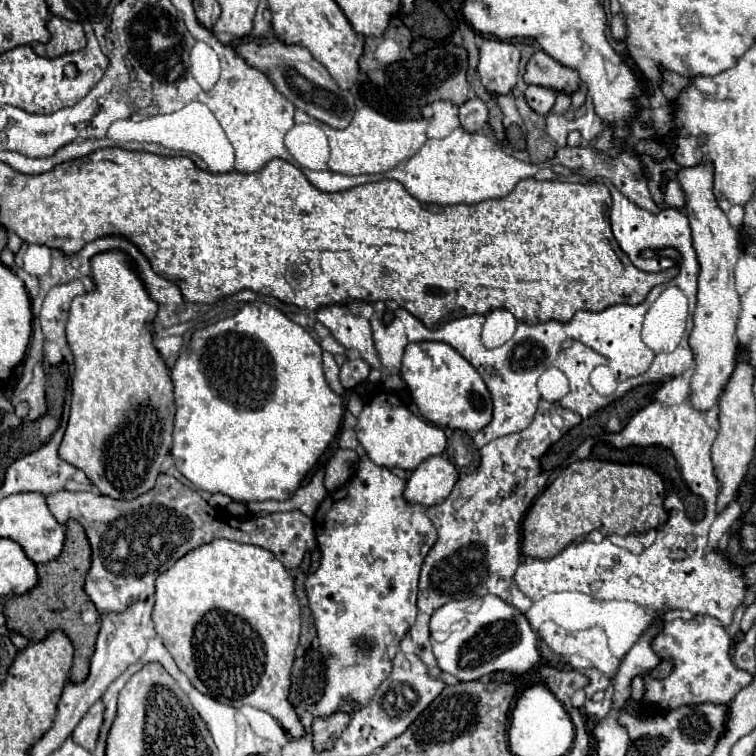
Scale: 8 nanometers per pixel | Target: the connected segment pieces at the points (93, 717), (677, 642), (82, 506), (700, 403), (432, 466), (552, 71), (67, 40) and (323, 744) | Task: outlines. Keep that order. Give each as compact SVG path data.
M98 700L98 702L86 712L86 716L80 720L80 724L76 726L76 730L74 730L74 734L72 734L74 742L92 752L92 750L96 748L96 740L98 740L102 722L104 722L104 702Z
M696 616L692 620L672 620L666 622L664 630L652 642L656 654L660 658L674 658L674 670L664 680L654 680L644 676L646 694L642 704L648 706L650 712L666 712L676 710L684 704L700 704L700 702L716 702L728 704L744 686L752 682L752 674L738 668L730 658L730 638L716 618Z
M160 474L156 478L156 486L134 500L116 500L116 498L94 494L94 492L60 490L56 494L48 494L46 502L48 502L48 508L52 510L52 516L60 524L64 524L68 518L74 518L86 530L86 536L92 546L92 568L86 576L86 594L92 598L98 612L120 612L120 610L126 610L132 602L152 596L154 582L164 570L168 570L186 552L190 552L202 544L208 544L216 538L236 540L236 542L244 542L244 544L256 544L264 550L270 550L288 570L296 570L300 566L304 554L316 548L314 522L300 510L290 510L284 514L276 512L276 514L258 516L252 520L240 520L230 514L226 514L226 518L224 518L224 514L218 508L212 508L196 490L184 486L180 480L176 480L174 476L166 476L166 474Z
M710 162L680 168L676 180L686 198L686 216L692 228L694 250L700 258L698 302L692 316L694 328L690 332L690 346L696 354L696 370L690 382L690 404L696 410L706 412L712 406L718 406L718 398L736 368L736 324L740 314L740 300L734 288L734 266L742 254L742 242L740 234L730 226L726 214L718 208L718 202L712 192L714 166Z
M442 456L426 458L408 478L404 500L410 504L434 506L444 502L458 480L458 470Z
M538 50L530 56L530 60L526 64L526 72L524 72L524 82L552 88L552 90L564 92L564 94L572 94L580 86L580 78L578 78L576 70L562 66L560 62L556 62L552 56L548 56L542 50Z
M52 16L48 20L48 30L52 34L48 44L32 44L34 52L44 58L58 58L62 54L70 54L82 50L86 46L86 36L80 22L70 22L60 16Z
M336 712L330 718L314 718L312 722L312 744L316 752L322 752L322 748L330 750L338 736L346 730L350 722L350 716L344 712Z

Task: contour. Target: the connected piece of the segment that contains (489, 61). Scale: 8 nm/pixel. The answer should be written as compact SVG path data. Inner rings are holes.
M486 38L480 46L478 74L484 86L492 92L506 94L516 86L520 50L505 40Z

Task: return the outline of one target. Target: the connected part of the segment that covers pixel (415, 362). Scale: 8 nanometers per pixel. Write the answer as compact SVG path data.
M412 342L404 348L400 378L406 382L420 414L442 428L478 432L492 420L490 392L476 368L444 342Z

